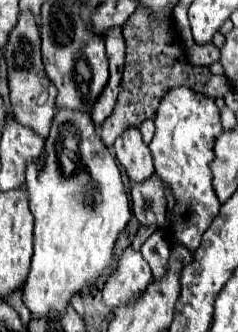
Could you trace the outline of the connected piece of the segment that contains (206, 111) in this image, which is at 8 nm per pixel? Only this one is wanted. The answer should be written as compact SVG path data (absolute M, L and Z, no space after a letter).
M178 88L182 92L170 90L156 110L156 134L150 142L150 152L154 158L156 176L174 196L174 206L170 208L178 224L170 224L166 236L172 246L184 246L194 252L200 246L202 234L212 224L220 212L220 200L212 188L210 164L214 160L214 144L222 134L220 114L212 98L196 94L188 88Z

